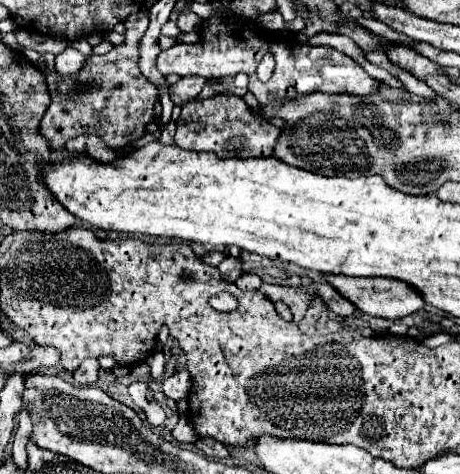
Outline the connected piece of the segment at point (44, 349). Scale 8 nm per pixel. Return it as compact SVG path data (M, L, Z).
M32 344L30 346L34 358L28 358L28 362L24 362L24 366L20 366L20 370L28 370L28 372L36 372L40 368L46 366L58 366L60 364L60 352L54 346L40 346L40 344Z

